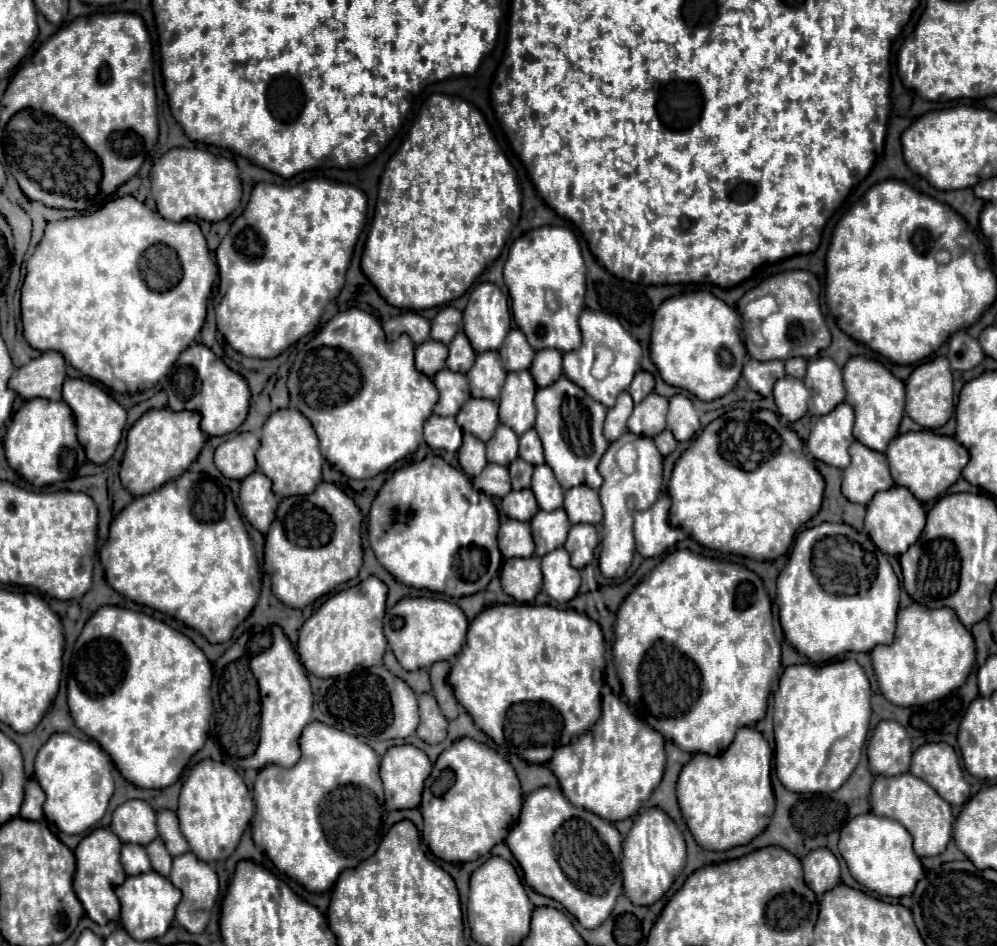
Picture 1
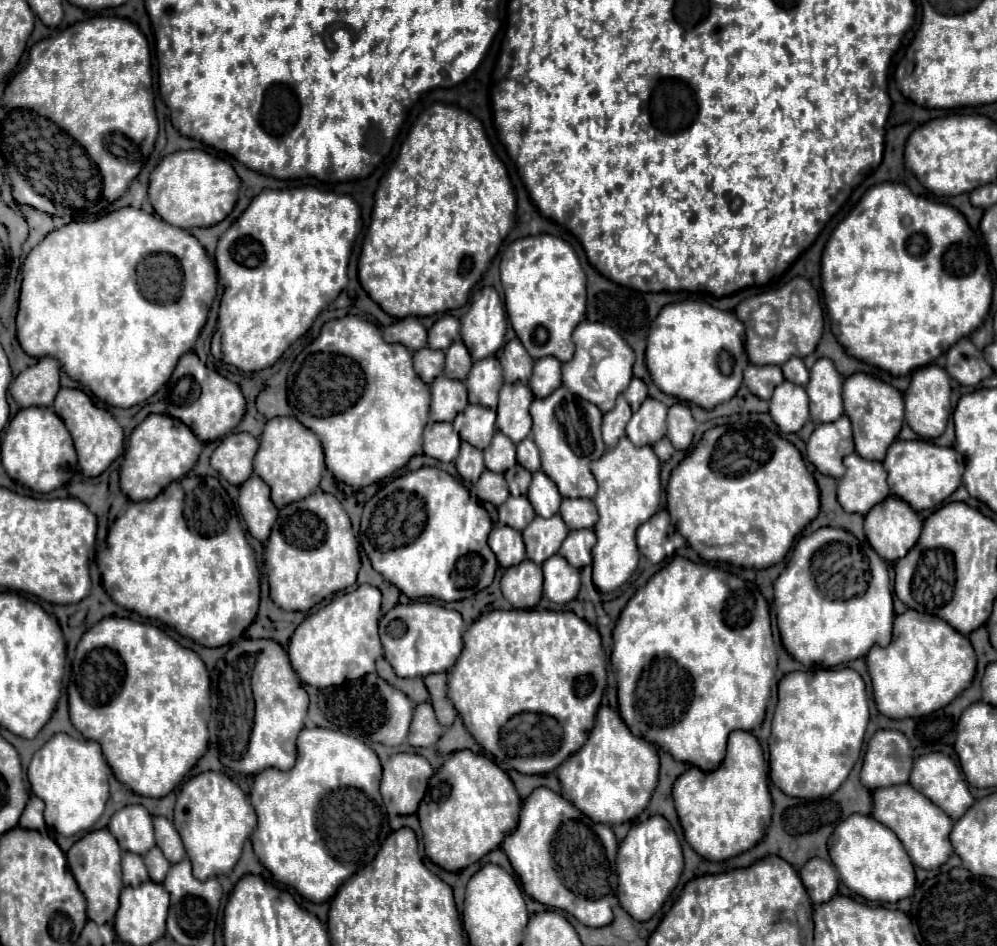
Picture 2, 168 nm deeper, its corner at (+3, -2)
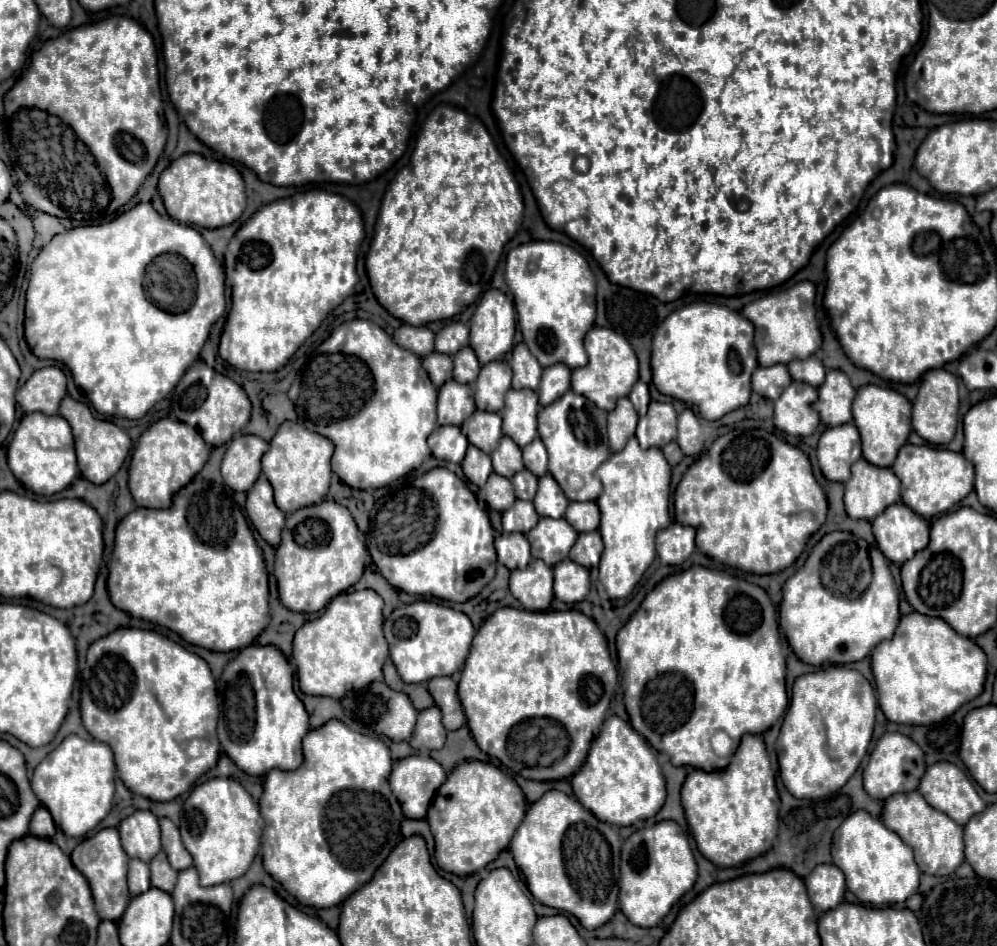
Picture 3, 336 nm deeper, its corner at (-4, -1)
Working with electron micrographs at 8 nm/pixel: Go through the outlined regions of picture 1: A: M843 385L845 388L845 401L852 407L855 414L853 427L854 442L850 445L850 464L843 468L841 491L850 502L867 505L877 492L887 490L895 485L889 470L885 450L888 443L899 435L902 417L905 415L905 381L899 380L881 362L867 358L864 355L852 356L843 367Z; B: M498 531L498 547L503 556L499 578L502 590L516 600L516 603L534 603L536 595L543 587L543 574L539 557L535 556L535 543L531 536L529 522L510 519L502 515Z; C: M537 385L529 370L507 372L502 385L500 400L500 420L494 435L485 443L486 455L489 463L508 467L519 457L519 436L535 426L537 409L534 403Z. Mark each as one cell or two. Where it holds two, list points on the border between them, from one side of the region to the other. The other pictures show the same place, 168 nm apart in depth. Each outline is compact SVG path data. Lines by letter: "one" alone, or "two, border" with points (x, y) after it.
A: two, border (854, 439), (869, 447), (884, 453)
B: two, border (534, 555), (526, 557), (515, 556), (504, 560)
C: two, border (499, 423), (508, 425), (518, 437)

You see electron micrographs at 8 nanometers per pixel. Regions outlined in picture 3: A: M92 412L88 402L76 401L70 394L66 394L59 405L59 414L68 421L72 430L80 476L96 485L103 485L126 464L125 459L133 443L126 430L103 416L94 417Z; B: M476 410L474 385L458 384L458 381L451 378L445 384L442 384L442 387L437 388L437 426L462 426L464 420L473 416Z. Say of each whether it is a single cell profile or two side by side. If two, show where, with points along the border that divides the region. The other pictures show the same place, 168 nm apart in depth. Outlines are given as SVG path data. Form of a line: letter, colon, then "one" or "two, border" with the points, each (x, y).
A: one
B: one

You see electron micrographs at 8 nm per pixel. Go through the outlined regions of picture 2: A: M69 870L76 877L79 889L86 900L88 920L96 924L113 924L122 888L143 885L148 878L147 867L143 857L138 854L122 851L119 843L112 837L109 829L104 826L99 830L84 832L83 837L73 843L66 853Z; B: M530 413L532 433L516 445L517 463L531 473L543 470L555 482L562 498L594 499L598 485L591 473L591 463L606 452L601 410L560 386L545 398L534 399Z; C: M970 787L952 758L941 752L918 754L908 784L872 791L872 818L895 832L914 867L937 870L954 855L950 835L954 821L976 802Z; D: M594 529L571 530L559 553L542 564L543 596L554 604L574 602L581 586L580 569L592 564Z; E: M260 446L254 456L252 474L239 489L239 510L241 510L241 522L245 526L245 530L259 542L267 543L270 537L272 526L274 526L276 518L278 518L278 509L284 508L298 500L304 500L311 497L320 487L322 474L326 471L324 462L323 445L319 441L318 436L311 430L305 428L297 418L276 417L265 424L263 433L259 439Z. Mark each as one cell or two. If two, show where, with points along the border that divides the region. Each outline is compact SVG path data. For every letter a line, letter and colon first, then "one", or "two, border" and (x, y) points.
A: two, border (122, 851), (121, 881), (124, 886)
B: two, border (531, 434), (538, 450), (540, 469)
C: two, border (908, 784), (910, 783), (932, 801), (953, 821)
D: two, border (558, 553), (571, 565), (579, 569)
E: two, border (254, 473), (267, 484), (270, 499), (277, 509)

